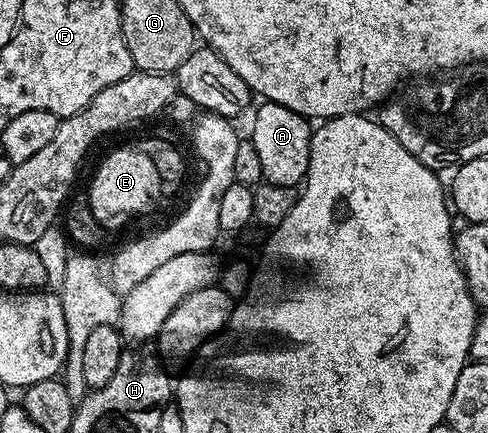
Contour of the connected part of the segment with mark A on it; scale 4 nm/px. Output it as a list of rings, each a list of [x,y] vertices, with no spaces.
[[[267,100],[259,104],[261,106],[255,107],[256,115],[252,118],[250,141],[258,152],[258,161],[262,164],[264,181],[279,186],[299,187],[308,177],[313,127],[309,119],[303,118],[301,114],[282,104]]]

